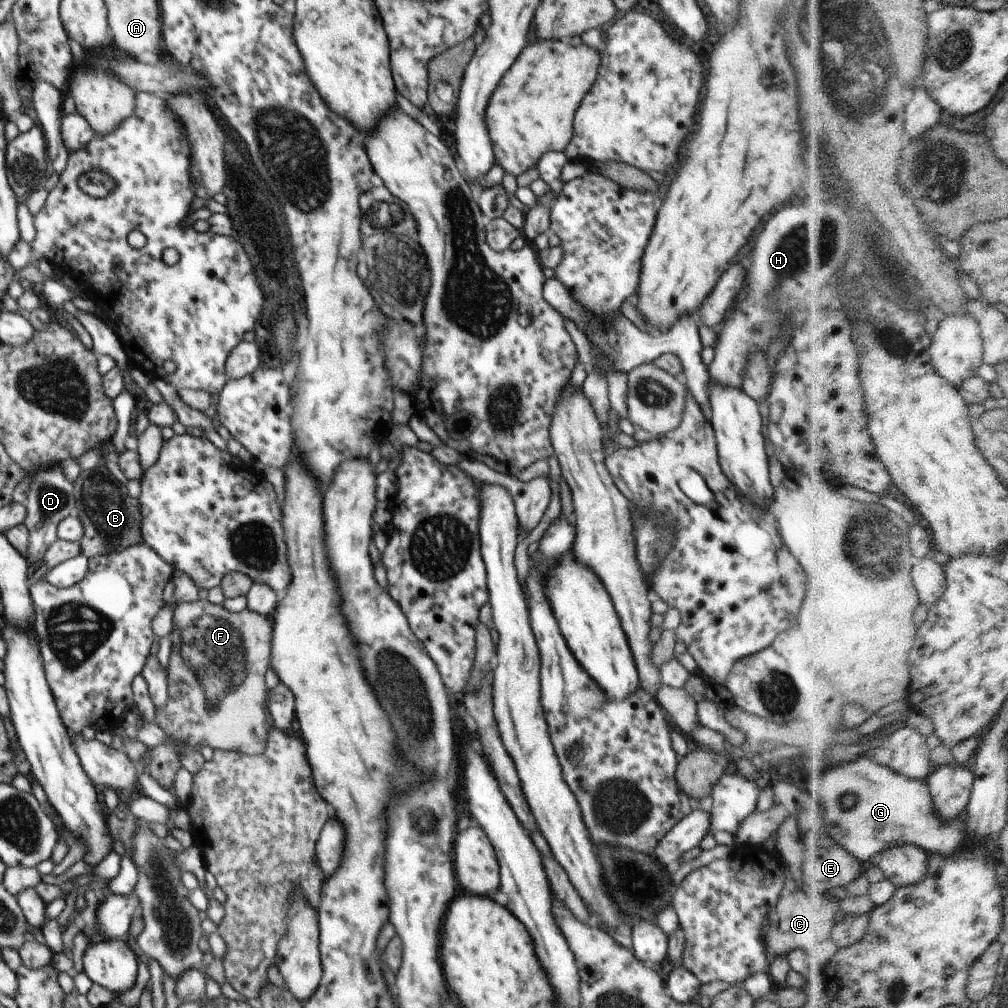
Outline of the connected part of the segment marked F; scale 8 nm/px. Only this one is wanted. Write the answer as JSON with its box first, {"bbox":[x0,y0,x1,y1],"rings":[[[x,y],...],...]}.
{"bbox":[145,600,273,790],"rings":[[[196,600],[196,602],[179,603],[173,613],[173,625],[174,630],[171,632],[170,637],[172,640],[172,653],[170,656],[170,666],[168,666],[168,700],[164,704],[164,708],[158,708],[155,711],[156,723],[162,728],[166,734],[168,734],[168,742],[166,744],[160,744],[156,748],[149,748],[145,754],[146,758],[146,773],[150,775],[162,788],[165,790],[174,788],[174,778],[176,778],[176,772],[182,768],[180,764],[180,746],[182,744],[188,744],[188,748],[196,748],[201,750],[201,746],[206,744],[215,750],[236,750],[236,752],[242,752],[243,754],[264,754],[266,750],[266,738],[268,738],[268,712],[266,712],[267,706],[267,687],[265,684],[265,674],[269,667],[271,667],[271,641],[273,624],[271,617],[264,617],[263,615],[252,612],[252,610],[242,610],[242,612],[230,612],[226,610],[224,606],[218,604],[212,604],[208,600]]]}

